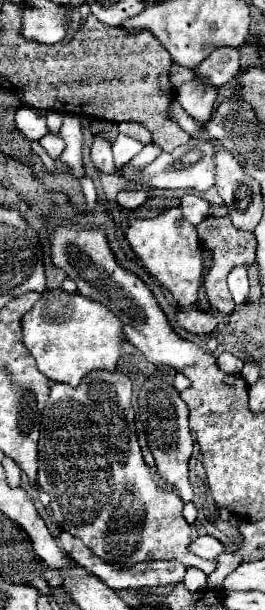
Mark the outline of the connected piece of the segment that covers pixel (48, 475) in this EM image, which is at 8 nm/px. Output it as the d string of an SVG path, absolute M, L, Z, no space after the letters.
M119 370L91 372L77 388L69 384L53 384L51 396L43 410L41 438L39 438L39 474L37 484L51 496L53 520L69 534L85 542L85 546L101 560L121 568L133 566L141 560L175 558L185 566L197 566L205 574L215 568L215 562L205 562L193 556L187 546L189 524L181 510L183 500L175 492L161 490L143 462L141 448L135 434L135 412L131 406L131 380Z

